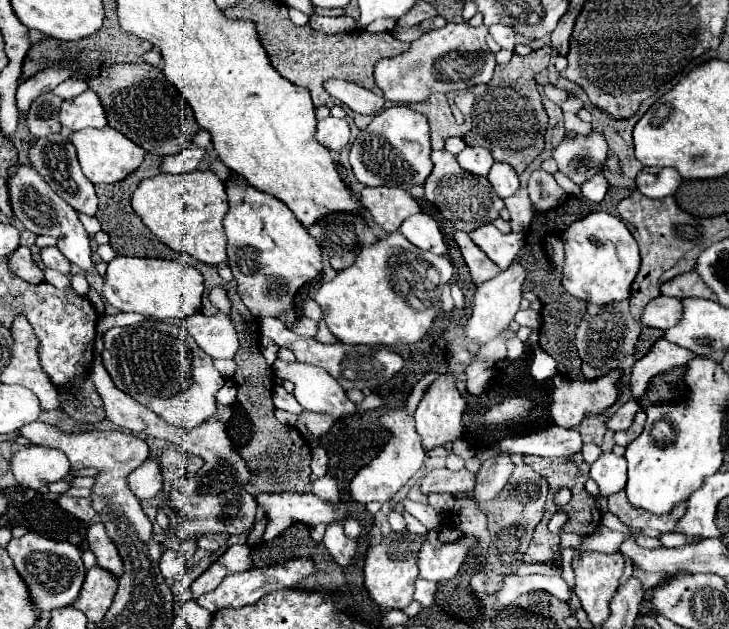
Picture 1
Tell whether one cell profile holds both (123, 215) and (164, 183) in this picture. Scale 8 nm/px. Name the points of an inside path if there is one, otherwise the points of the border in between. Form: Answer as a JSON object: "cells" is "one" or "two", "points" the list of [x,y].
{"cells":"two","points":[[161,173],[153,178],[144,180],[134,190],[131,203],[132,208],[140,216],[142,222],[150,229],[150,232],[160,242],[171,248]]}

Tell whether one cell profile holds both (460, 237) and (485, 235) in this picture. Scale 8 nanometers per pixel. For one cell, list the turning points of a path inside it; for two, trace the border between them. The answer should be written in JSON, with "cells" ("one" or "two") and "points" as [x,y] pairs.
{"cells":"two","points":[[468,233],[475,247],[478,247],[479,251],[484,252],[503,271]]}

